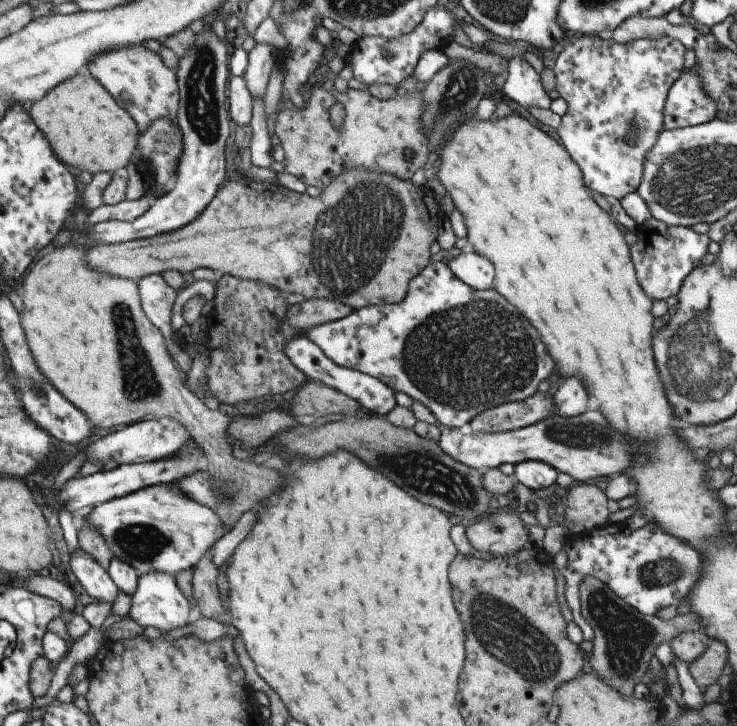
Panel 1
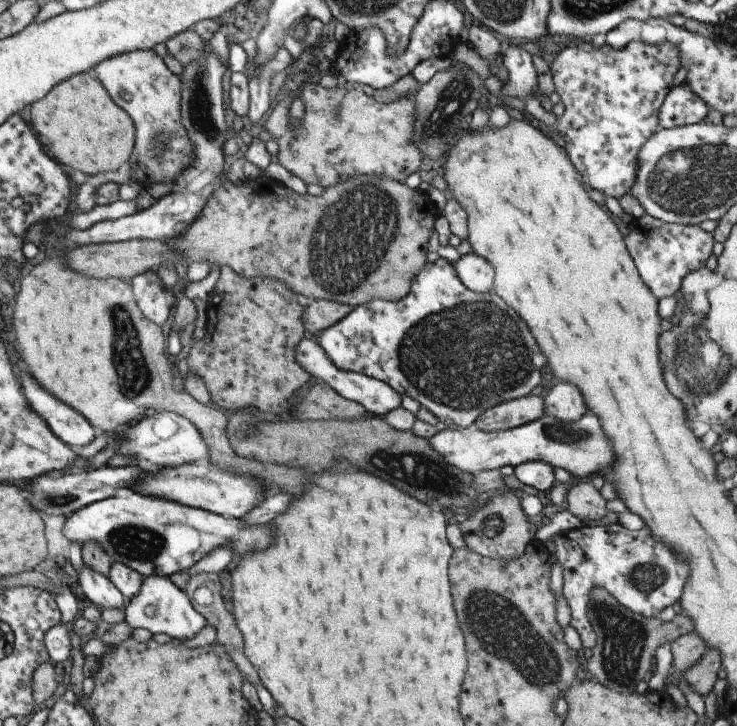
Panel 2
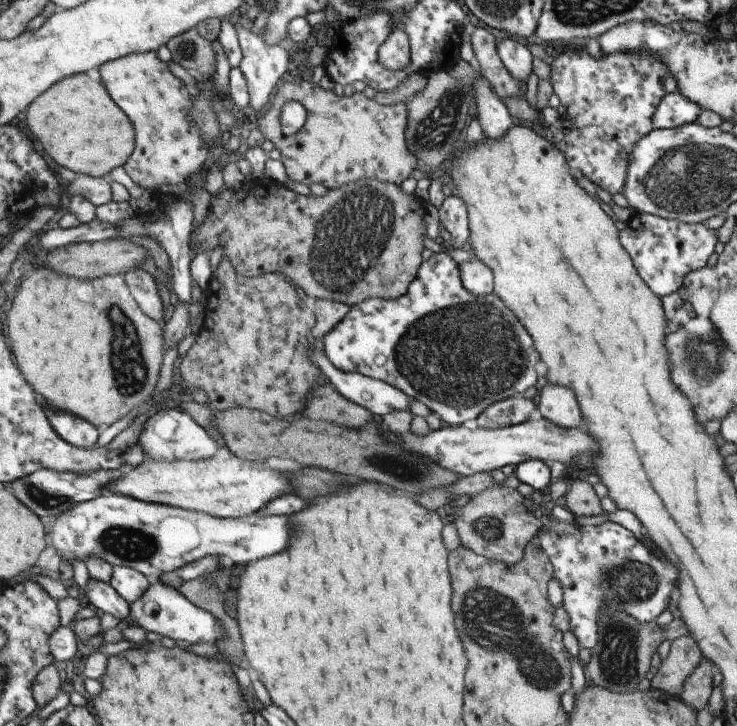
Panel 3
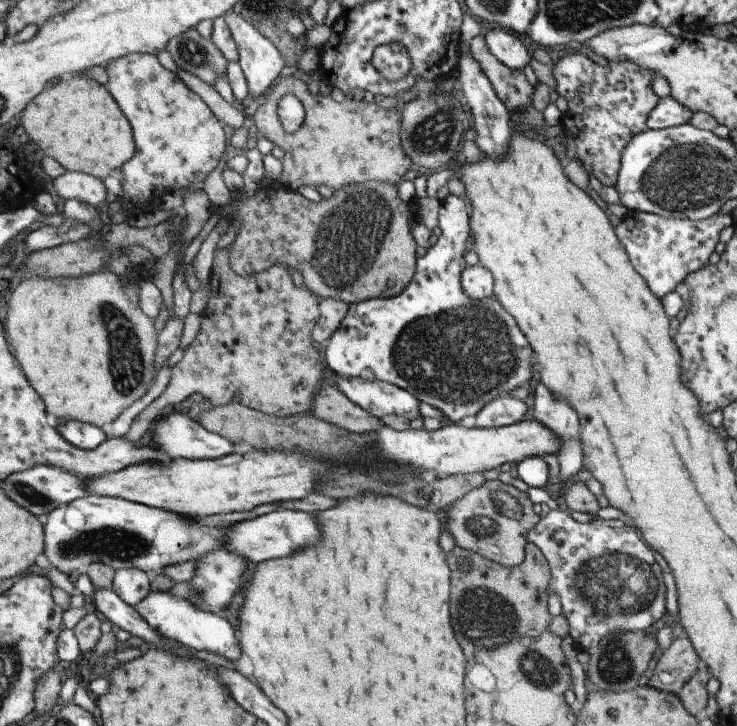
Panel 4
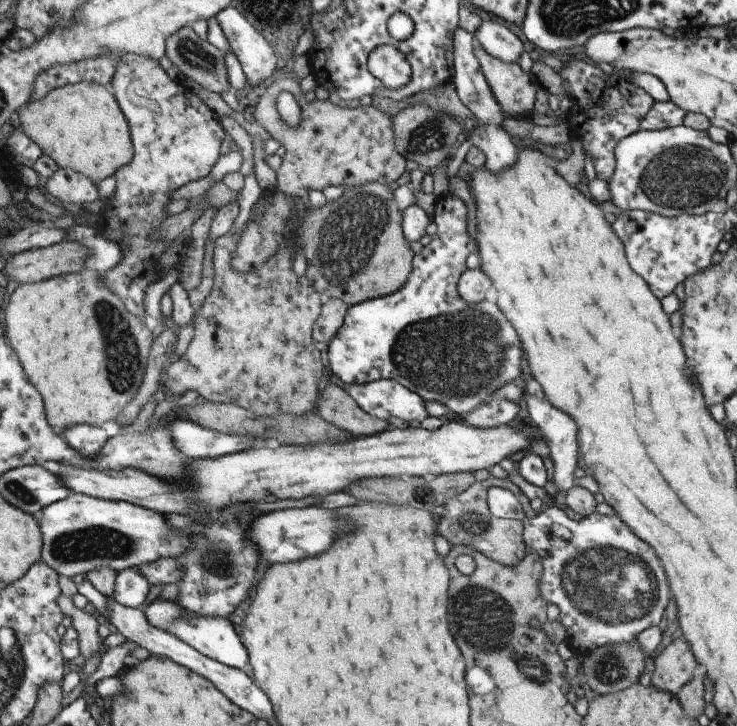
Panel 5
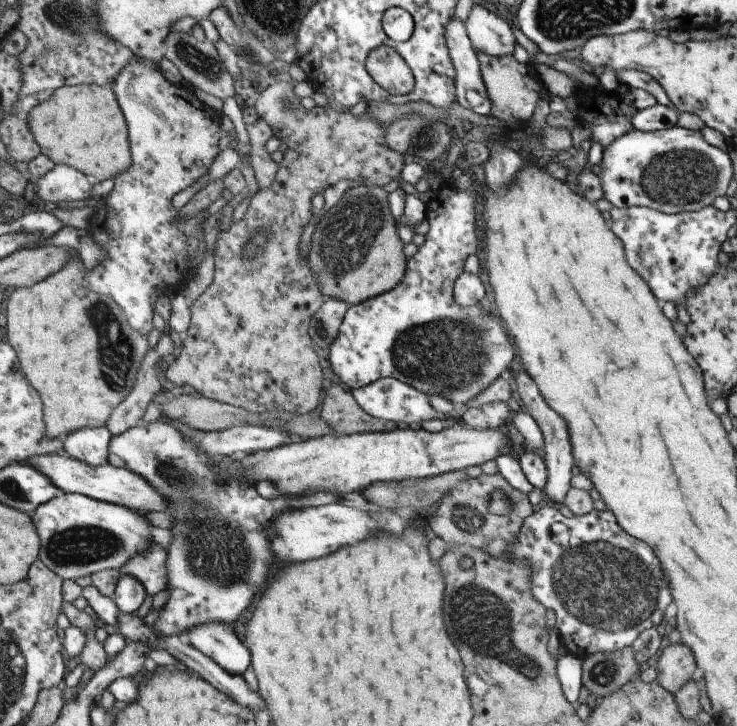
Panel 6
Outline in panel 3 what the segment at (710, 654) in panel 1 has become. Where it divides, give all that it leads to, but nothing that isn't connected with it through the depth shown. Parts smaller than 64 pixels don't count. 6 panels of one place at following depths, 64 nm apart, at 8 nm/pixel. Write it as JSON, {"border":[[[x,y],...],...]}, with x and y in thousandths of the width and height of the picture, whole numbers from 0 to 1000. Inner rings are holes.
{"border":[[[951,909],[940,920],[938,928],[929,934],[921,959],[938,978],[951,978],[959,970],[959,961],[965,956],[965,915],[959,909]]]}

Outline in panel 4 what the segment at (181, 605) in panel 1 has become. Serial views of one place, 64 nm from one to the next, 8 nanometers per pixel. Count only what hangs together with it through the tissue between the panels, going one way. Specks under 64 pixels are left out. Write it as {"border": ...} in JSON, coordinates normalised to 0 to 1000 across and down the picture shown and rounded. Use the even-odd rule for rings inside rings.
{"border":[[[218,813],[199,817],[197,824],[191,829],[186,829],[180,837],[208,871],[237,882],[243,887],[251,887],[267,898],[289,898],[311,912],[322,912],[327,904],[318,858],[305,853],[301,844],[275,843],[275,840],[259,835],[254,826],[243,826],[231,815]]]}

